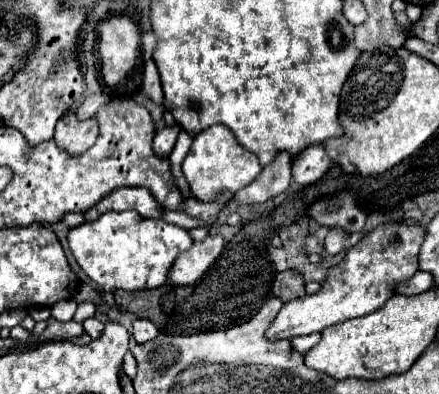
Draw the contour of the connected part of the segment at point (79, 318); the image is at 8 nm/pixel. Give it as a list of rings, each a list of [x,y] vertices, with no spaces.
[[[82,302],[82,304],[78,304],[78,310],[76,310],[76,314],[74,314],[74,320],[76,320],[76,322],[84,322],[86,318],[94,316],[94,308],[96,308],[96,306],[92,306],[92,302]]]

